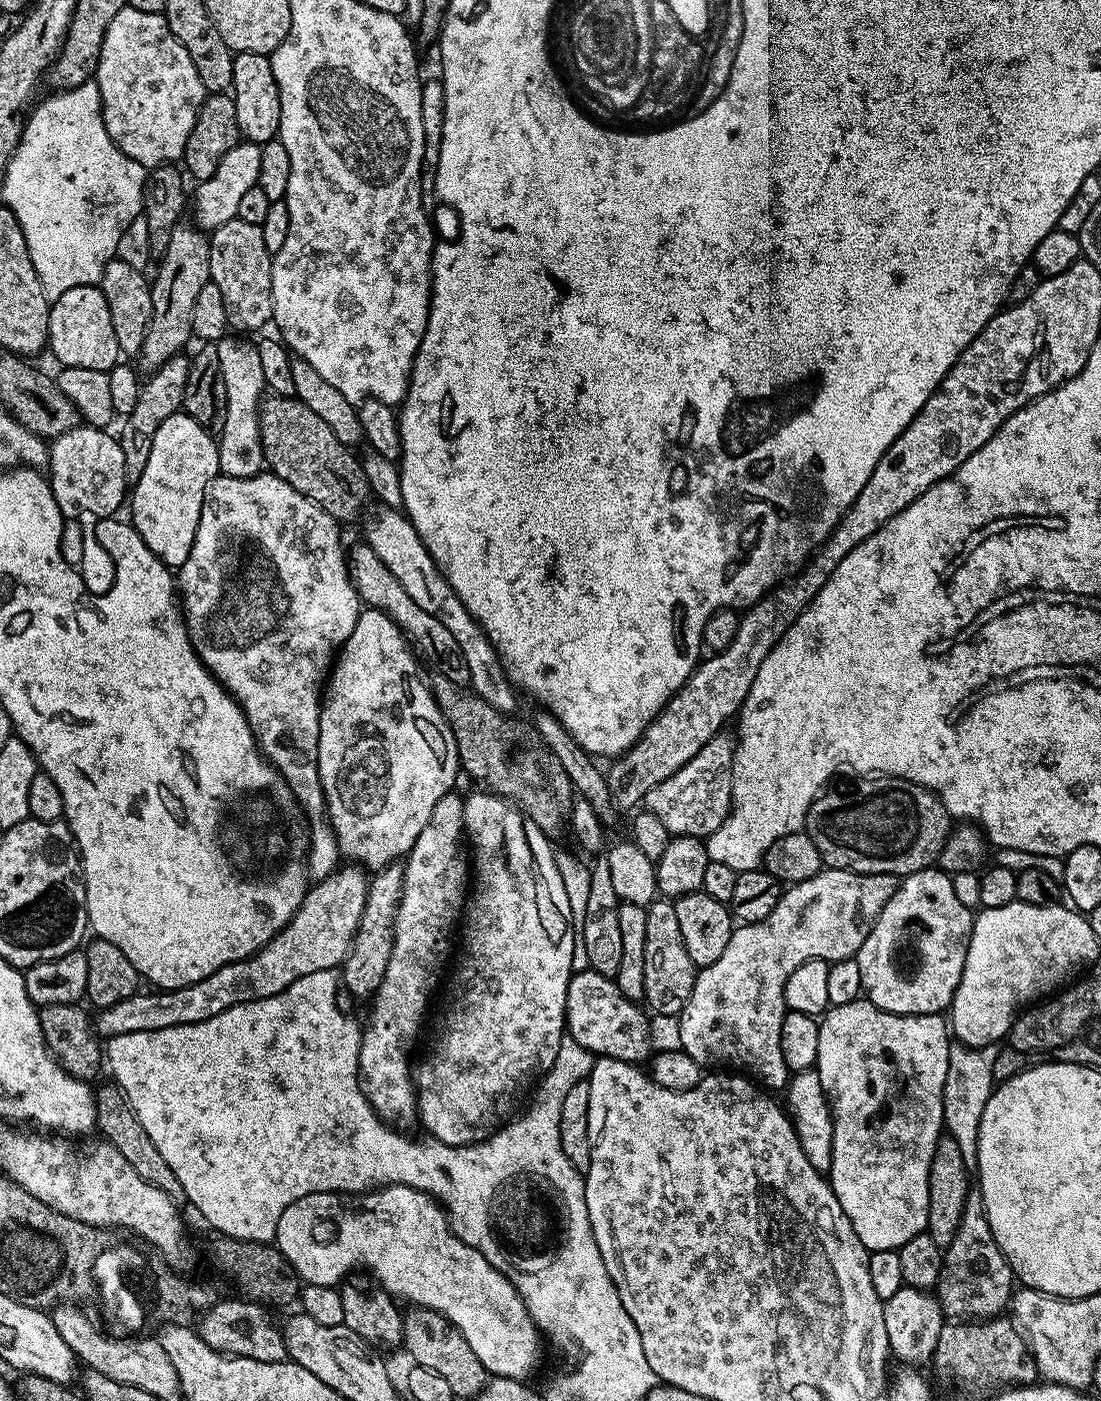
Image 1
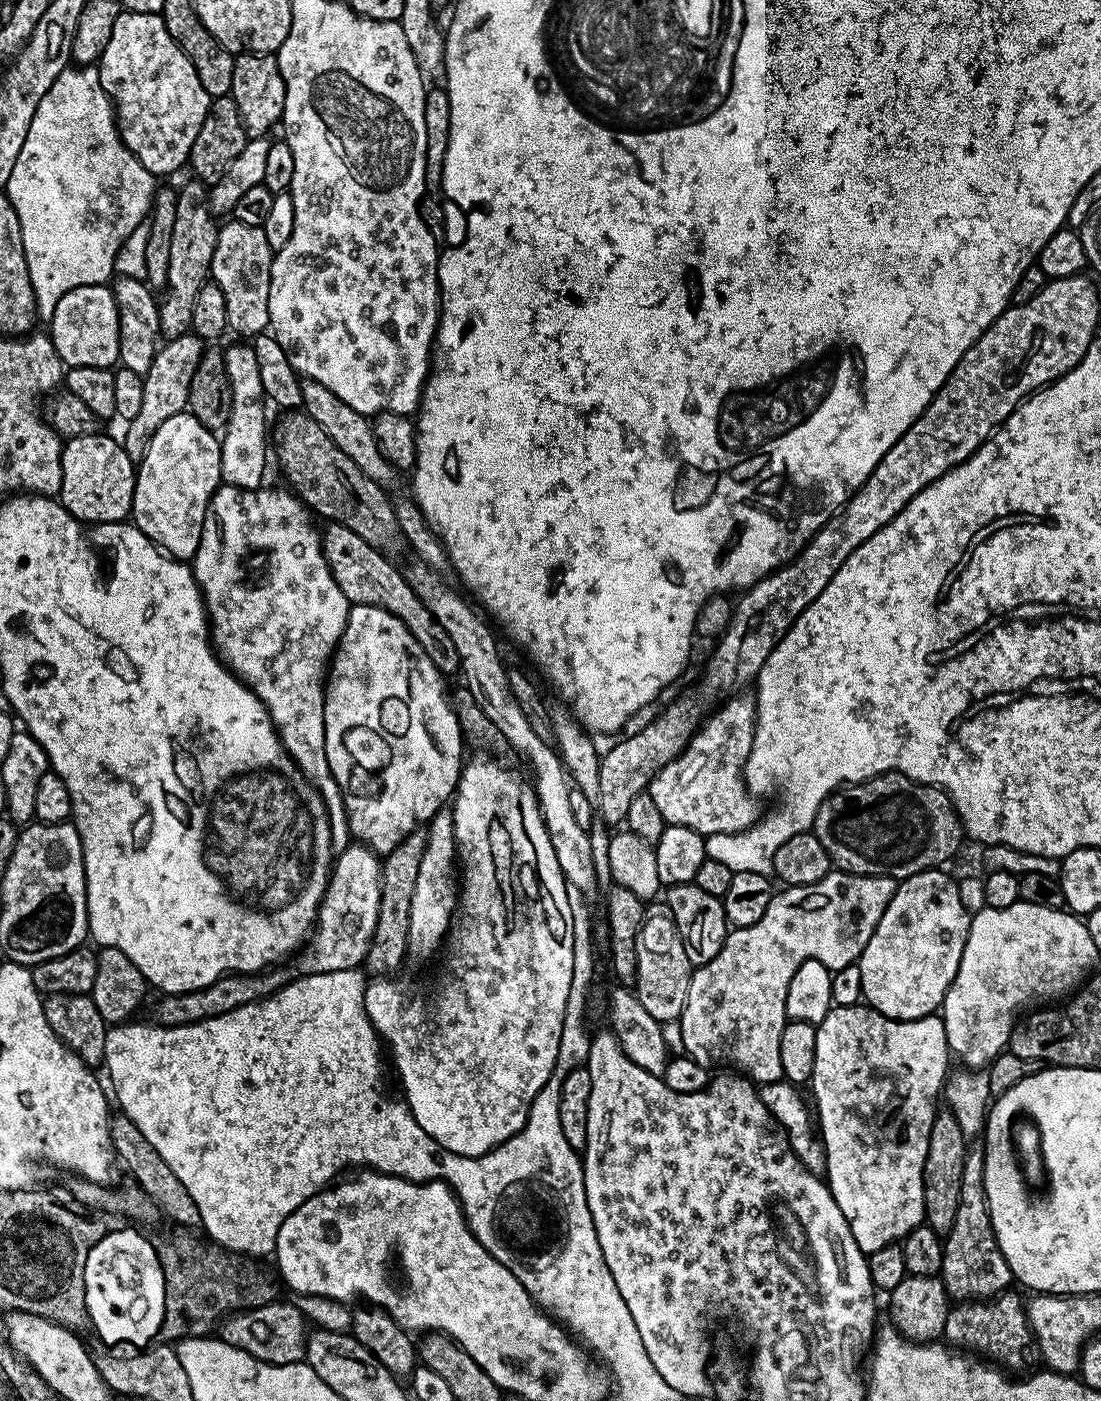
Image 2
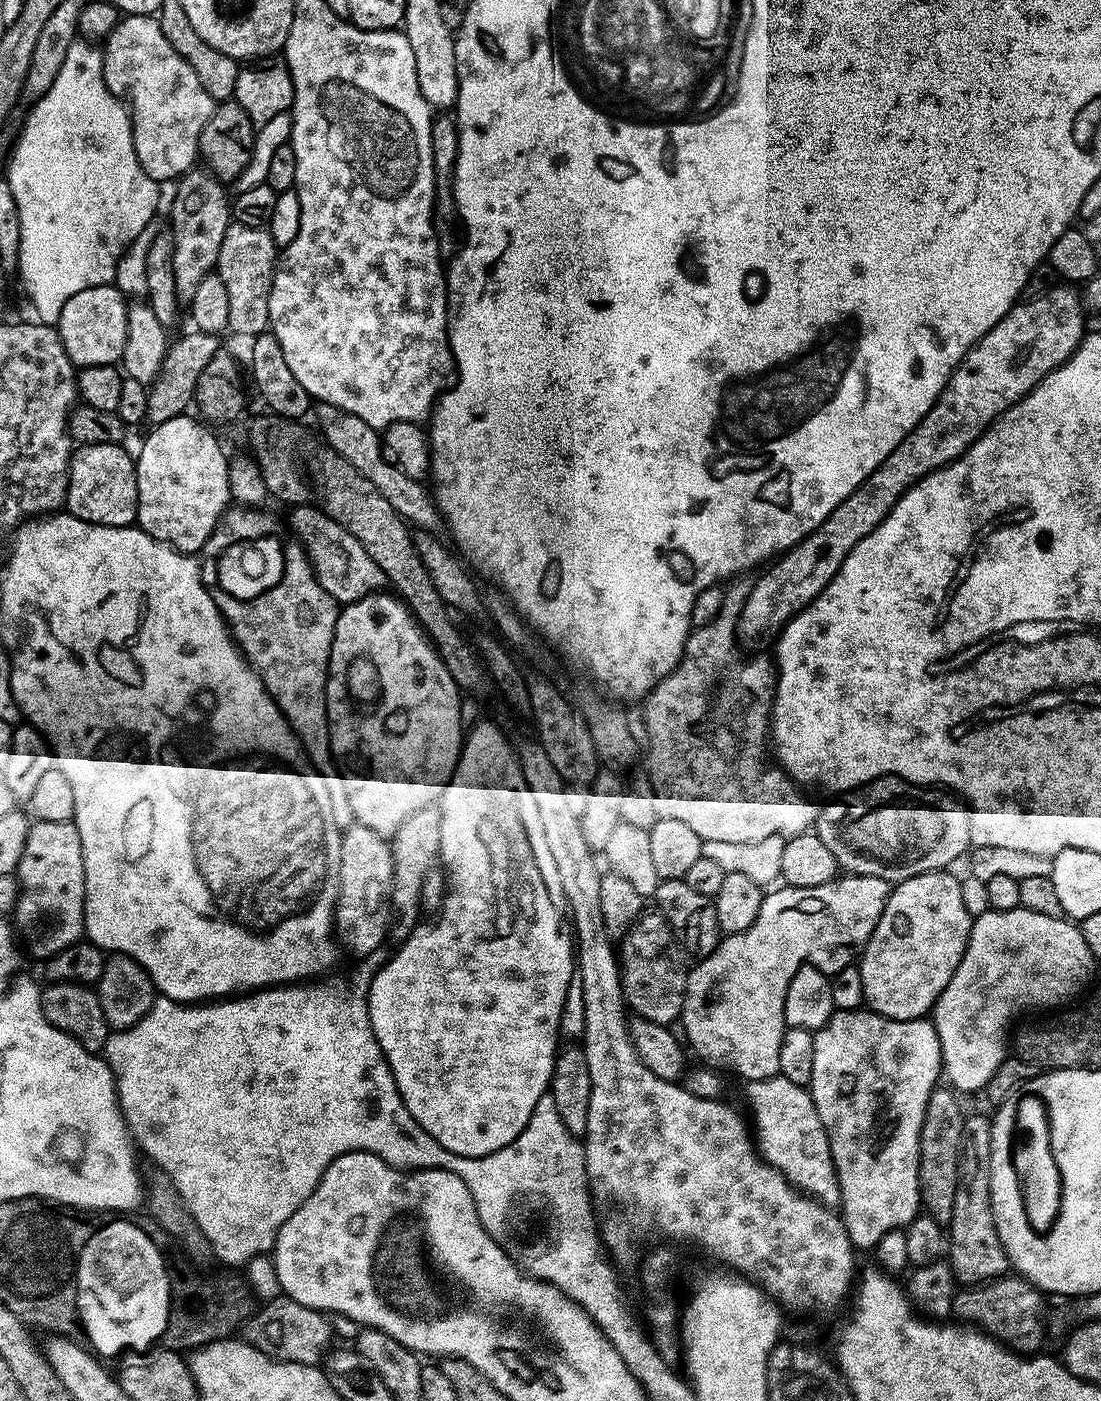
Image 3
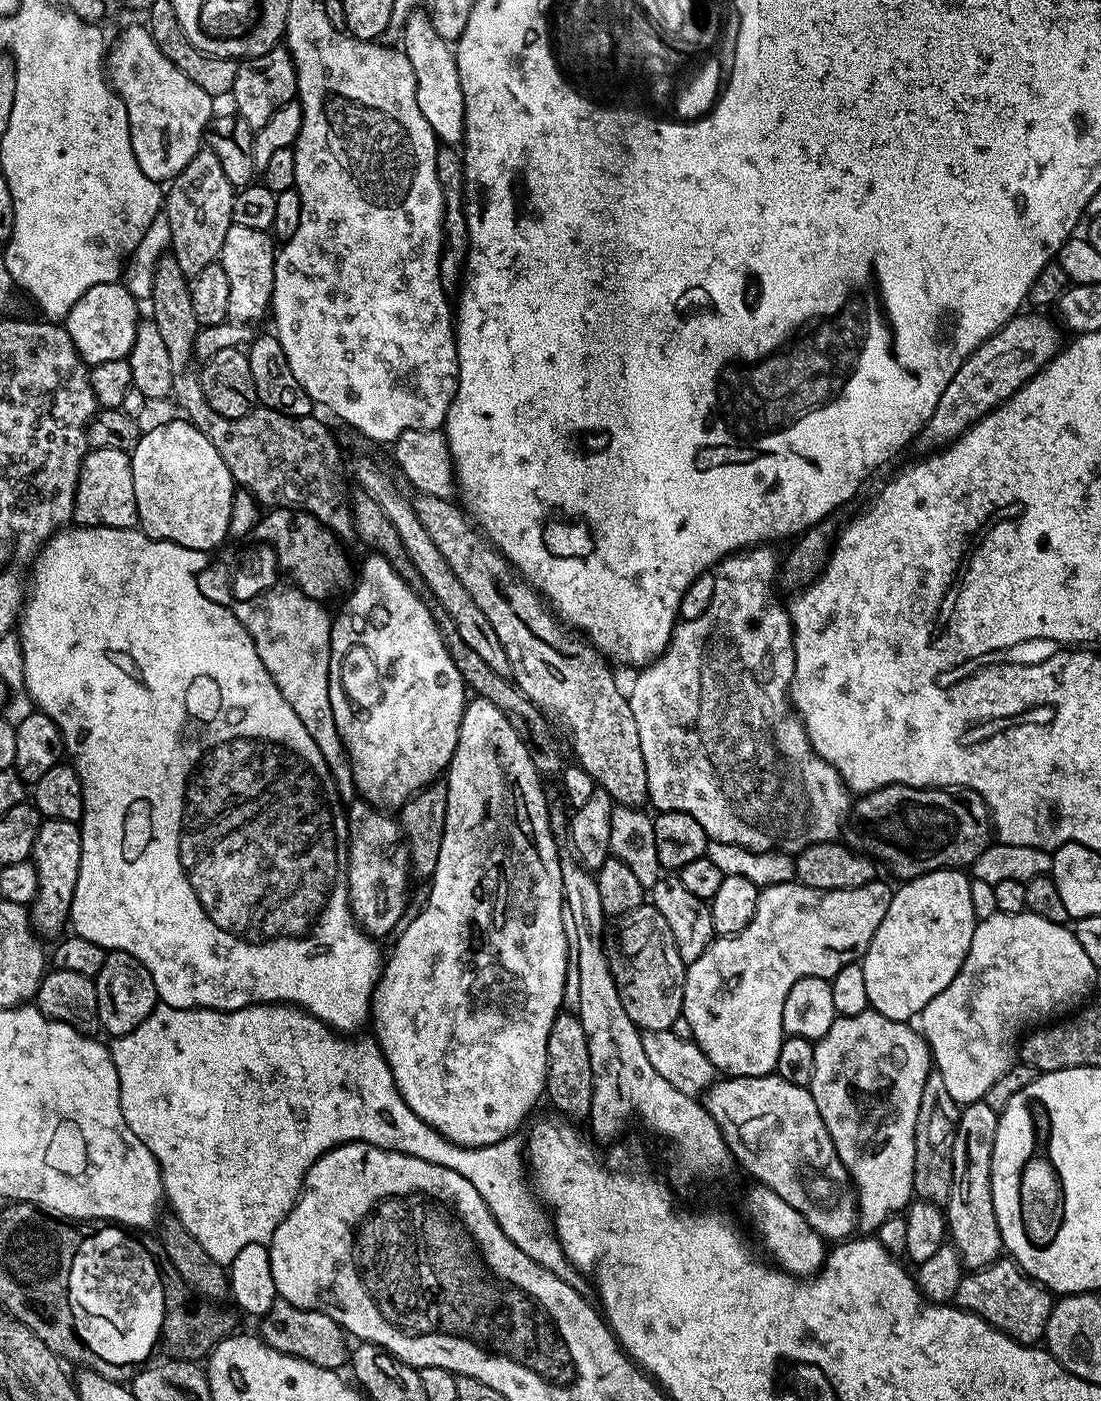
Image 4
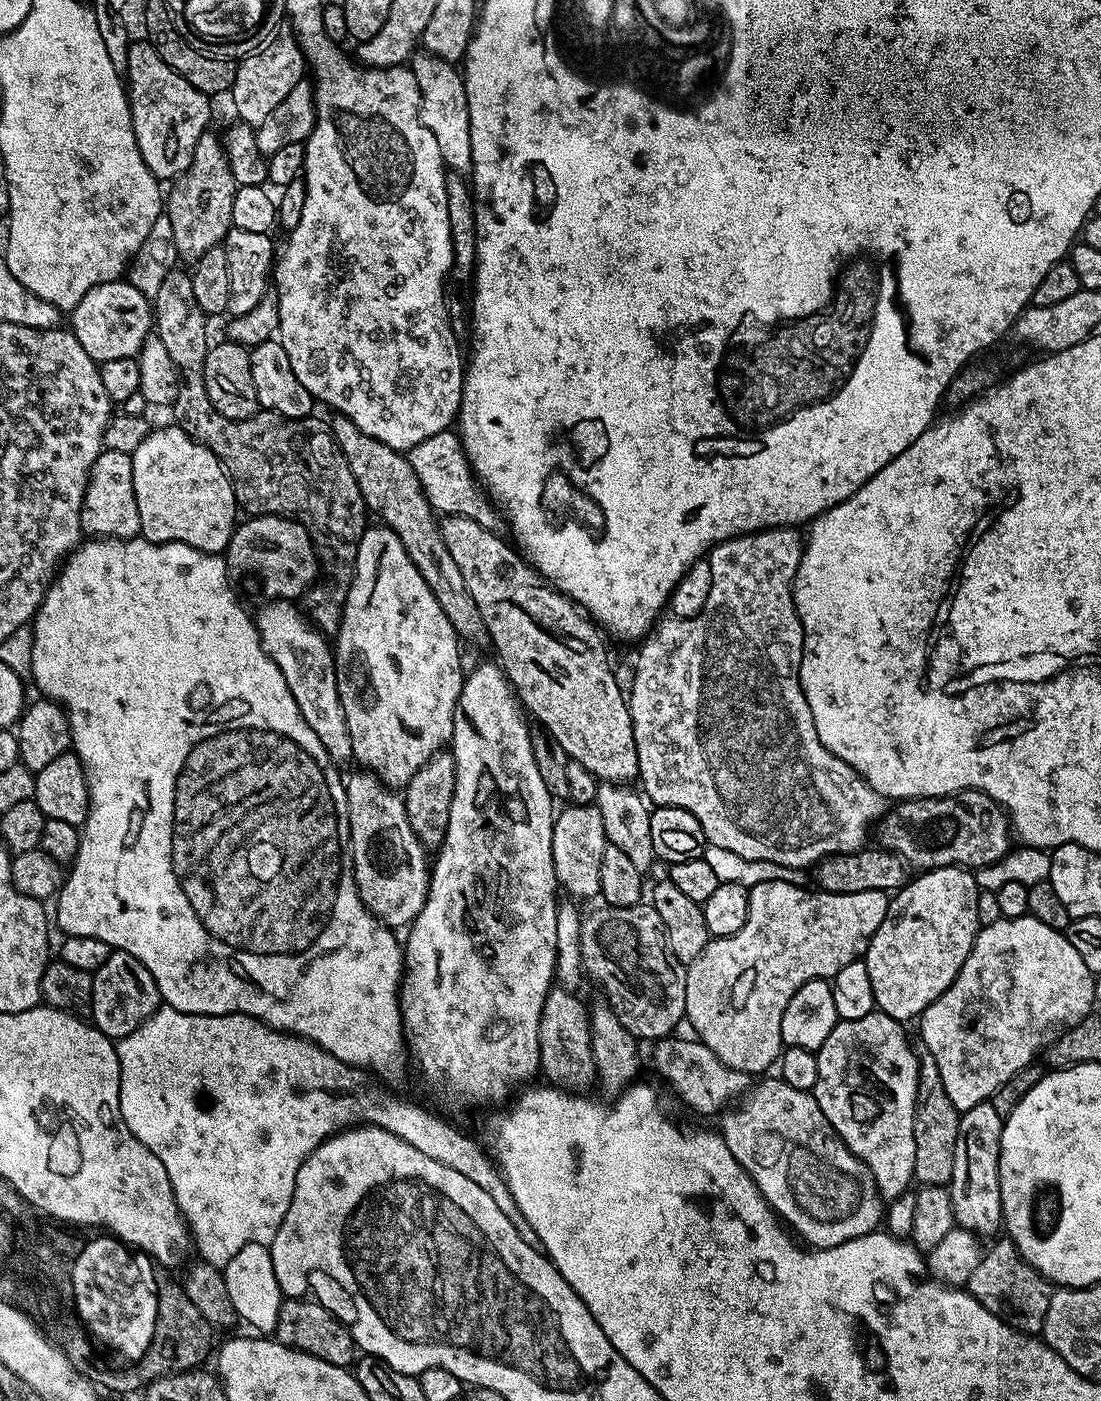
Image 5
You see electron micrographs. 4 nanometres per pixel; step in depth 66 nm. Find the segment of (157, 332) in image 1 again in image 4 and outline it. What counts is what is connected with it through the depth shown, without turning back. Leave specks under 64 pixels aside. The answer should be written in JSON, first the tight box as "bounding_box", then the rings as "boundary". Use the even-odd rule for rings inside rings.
{"bounding_box":[162,146,234,277],"boundary":[[[207,146],[190,158],[190,162],[167,185],[162,200],[162,211],[170,222],[172,246],[170,255],[178,258],[182,274],[192,277],[206,266],[220,259],[222,242],[226,242],[226,230],[232,225],[232,197],[234,186],[222,170],[222,162]]]}

